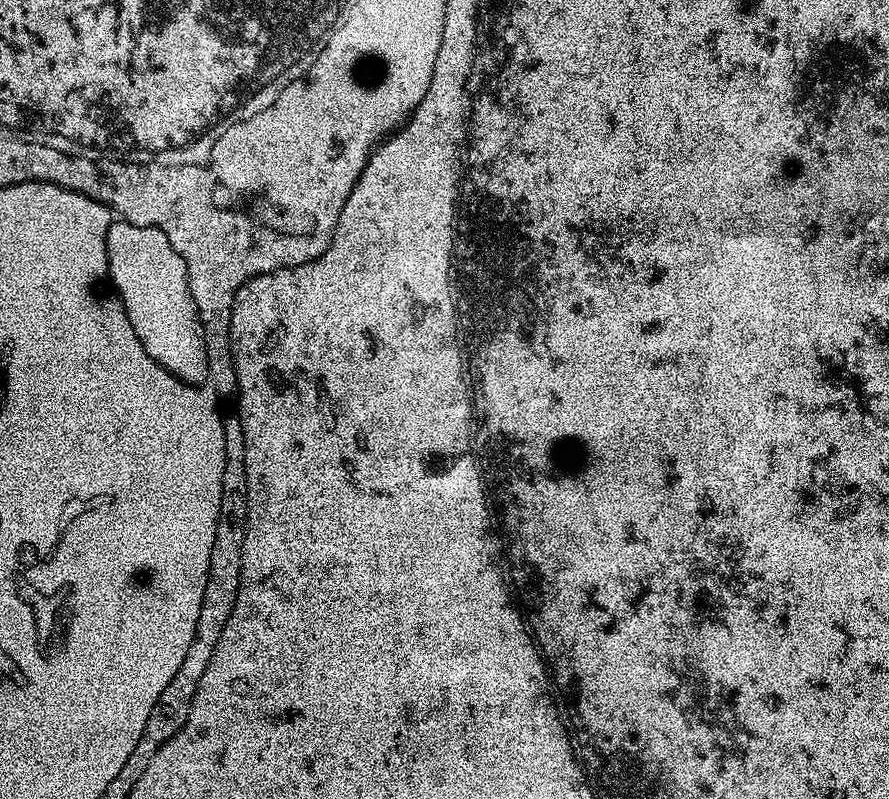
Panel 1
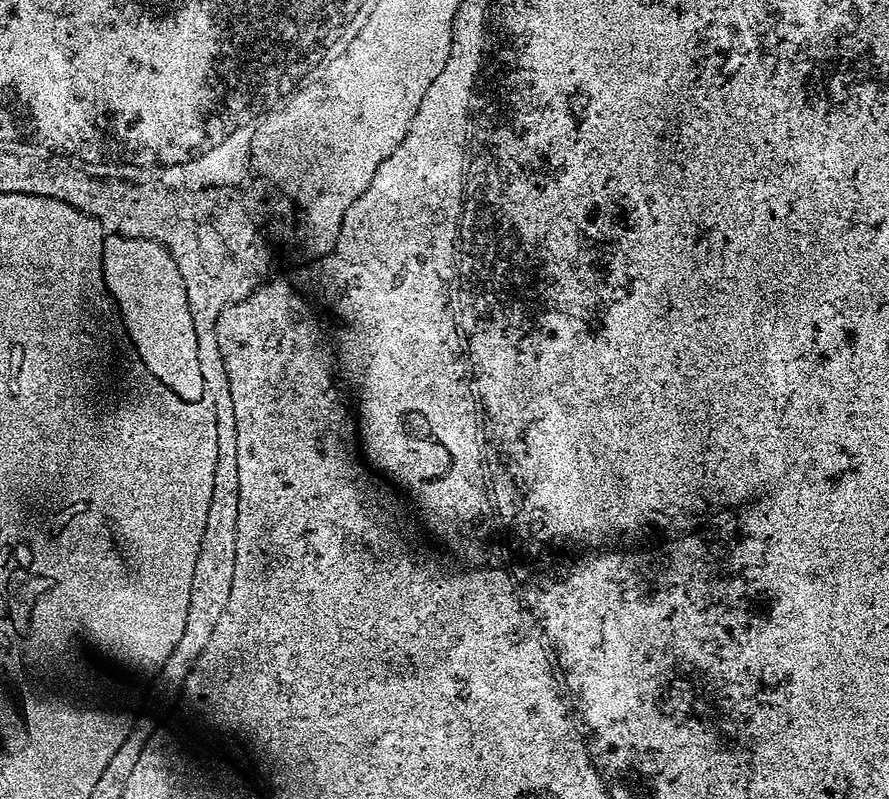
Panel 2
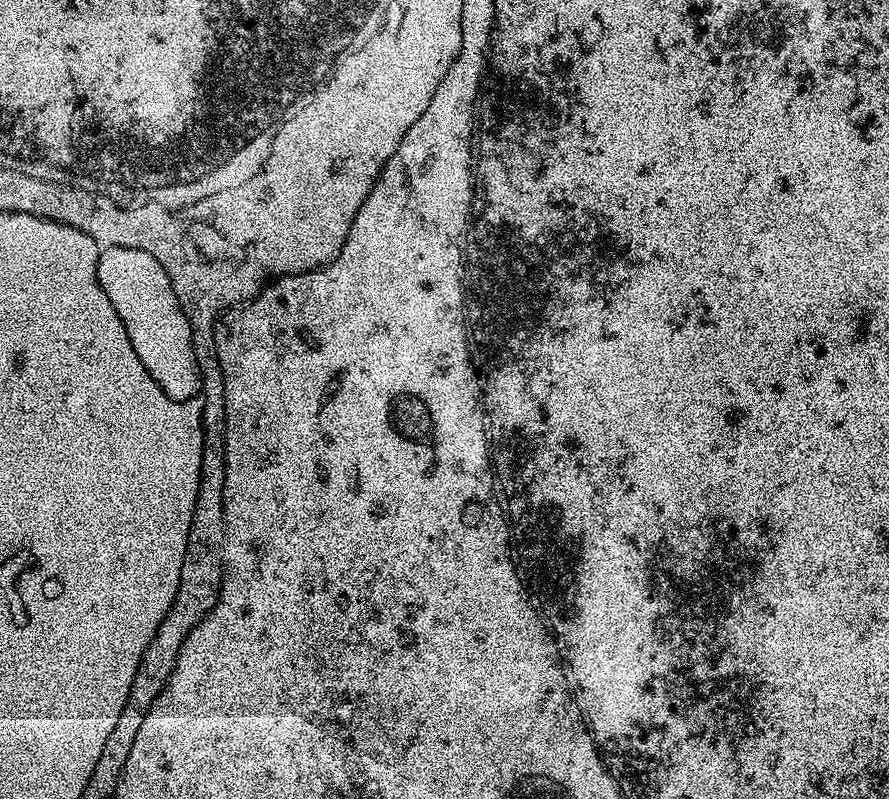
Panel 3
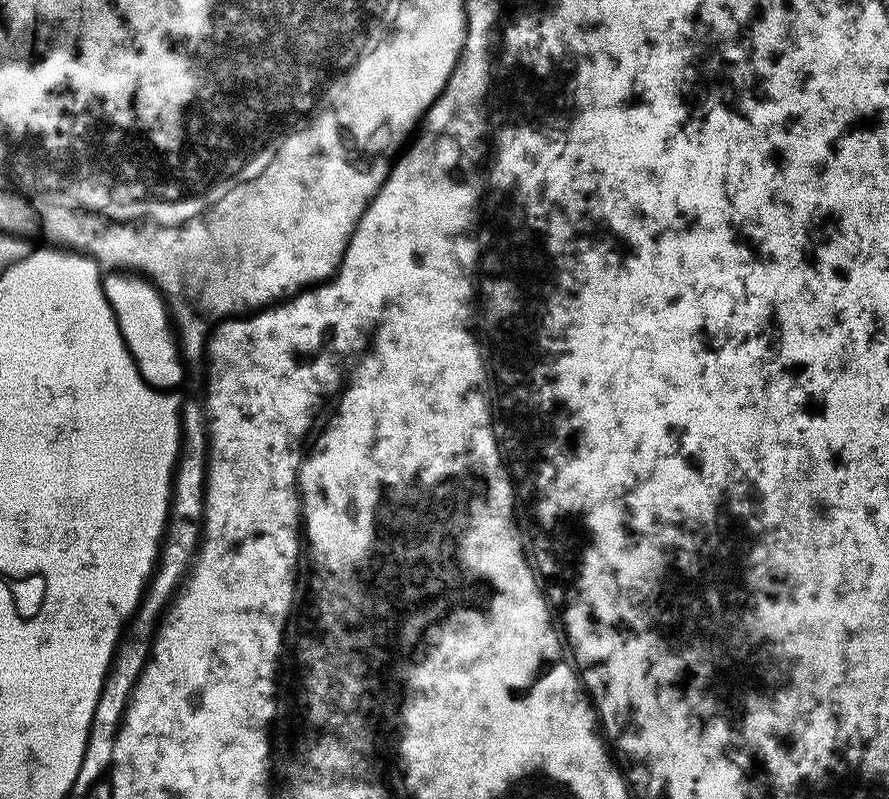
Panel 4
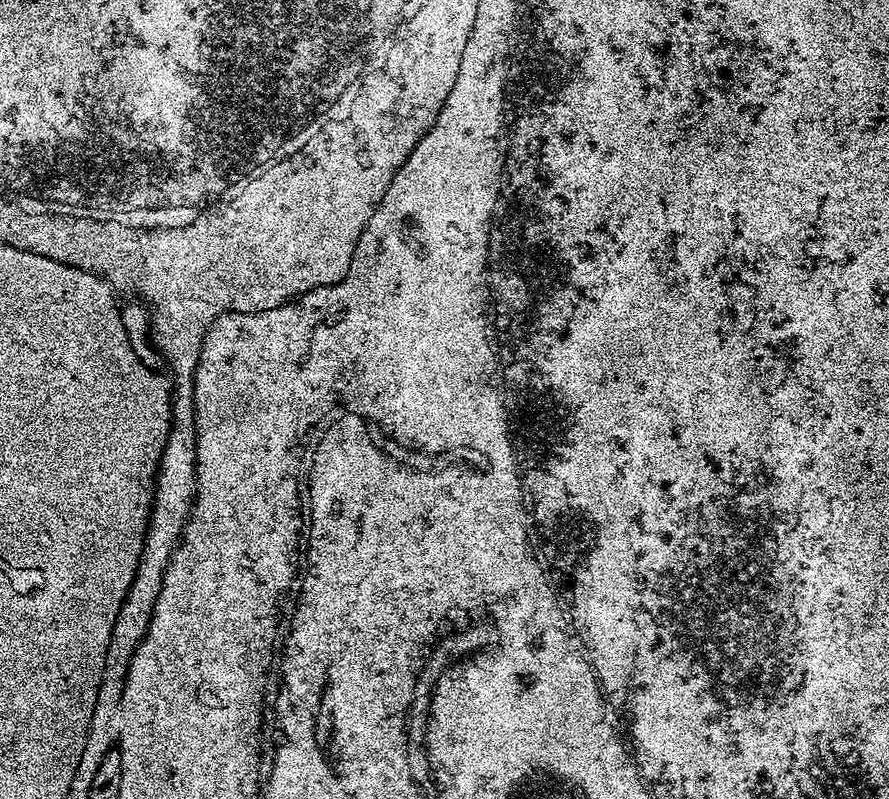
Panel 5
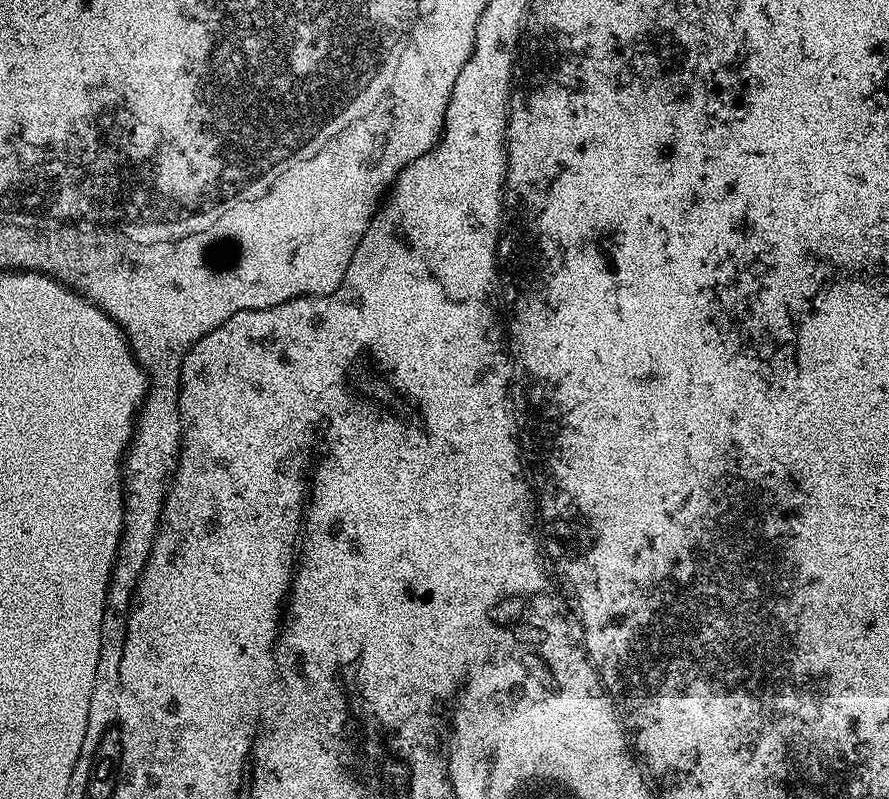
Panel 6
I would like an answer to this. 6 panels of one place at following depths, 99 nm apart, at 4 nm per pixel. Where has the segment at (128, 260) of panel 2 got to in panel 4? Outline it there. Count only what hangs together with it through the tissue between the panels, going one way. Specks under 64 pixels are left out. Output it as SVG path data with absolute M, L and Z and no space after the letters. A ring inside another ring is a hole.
M114 270L103 277L103 290L114 310L119 332L145 381L161 391L176 390L184 378L185 363L171 315L159 288L147 277Z

